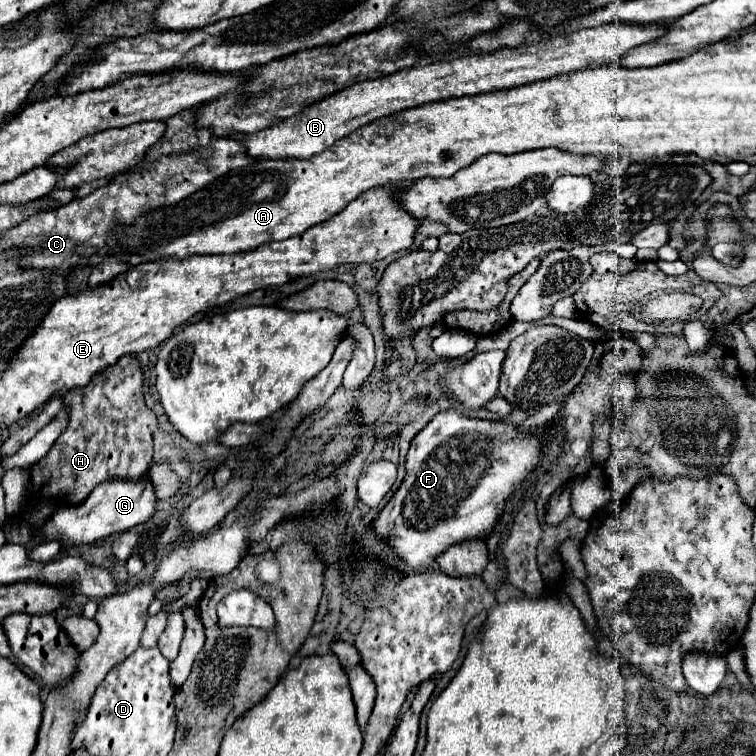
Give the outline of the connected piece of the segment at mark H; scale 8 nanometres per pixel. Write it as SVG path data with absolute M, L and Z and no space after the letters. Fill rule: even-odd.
M121 356L115 366L97 372L85 388L69 390L69 398L79 398L79 400L69 402L69 424L65 432L61 432L53 448L33 466L29 504L33 502L33 498L45 498L45 496L51 496L55 504L79 504L97 484L105 480L121 478L135 482L147 476L153 456L153 432L157 428L157 416L153 414L151 408L147 408L141 384L143 384L143 374L139 370L139 362L135 360L135 356Z

